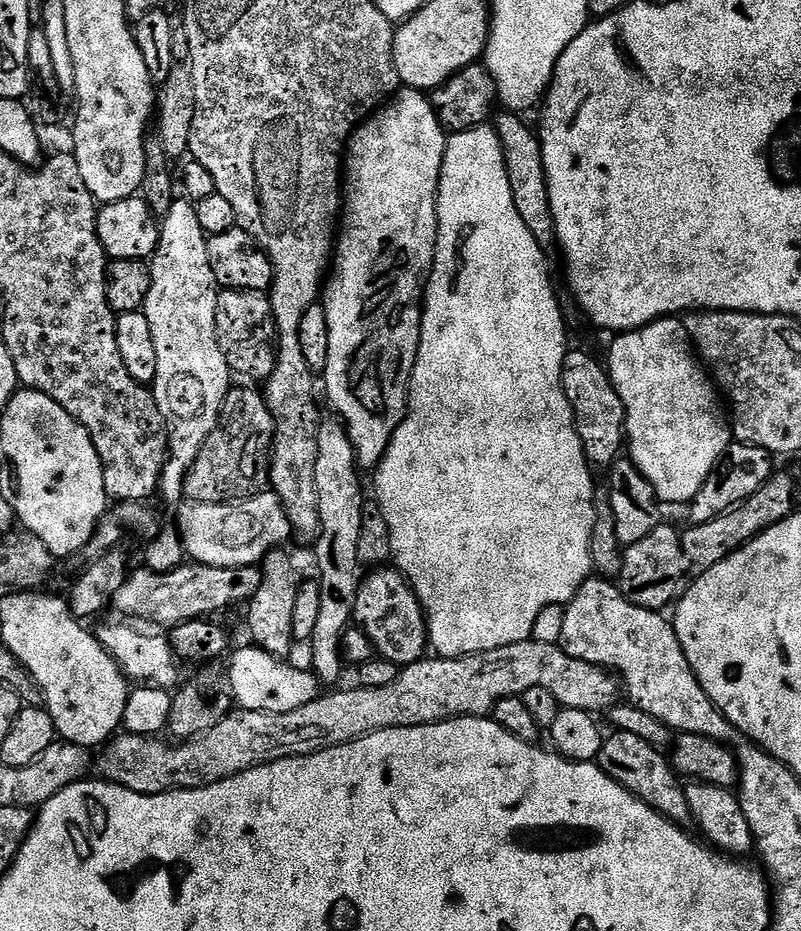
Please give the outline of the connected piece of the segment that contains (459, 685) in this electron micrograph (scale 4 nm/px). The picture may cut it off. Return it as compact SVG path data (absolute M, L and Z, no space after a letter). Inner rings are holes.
M529 638L517 644L502 646L498 650L486 650L473 656L425 658L416 664L403 665L398 678L394 678L394 682L386 686L373 688L353 686L345 692L332 690L329 691L332 692L329 696L321 694L314 702L306 702L306 706L298 706L298 710L290 710L286 714L233 710L226 718L222 718L222 722L218 722L218 726L214 726L214 730L196 737L195 740L172 743L155 736L120 734L103 745L104 753L98 756L98 772L100 768L99 775L112 784L121 784L147 796L178 788L202 788L205 784L225 780L238 775L239 772L263 764L272 764L275 760L285 760L291 756L309 756L320 752L323 748L348 744L378 730L426 726L443 720L453 720L459 716L491 717L492 709L498 702L502 702L502 698L522 697L524 692L535 687L545 687L546 690L550 690L560 706L573 712L601 714L600 712L605 711L604 713L607 713L618 700L616 684L618 688L617 677L609 669L587 664L578 658L570 658L559 643Z

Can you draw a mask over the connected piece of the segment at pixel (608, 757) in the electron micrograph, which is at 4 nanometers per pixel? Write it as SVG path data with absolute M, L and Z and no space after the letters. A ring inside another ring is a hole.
M613 731L605 735L598 763L607 776L614 778L614 782L630 790L630 794L646 802L646 806L661 812L666 819L681 826L691 821L690 806L686 806L685 785L678 779L678 773L672 767L669 757L650 742L637 738L635 734Z

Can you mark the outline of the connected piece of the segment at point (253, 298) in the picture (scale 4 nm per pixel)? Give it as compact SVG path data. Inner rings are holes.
M237 288L218 291L216 307L216 336L220 339L220 349L229 369L240 376L267 382L276 365L276 319L272 313L272 301L265 293L247 292ZM264 336L264 344L256 344Z

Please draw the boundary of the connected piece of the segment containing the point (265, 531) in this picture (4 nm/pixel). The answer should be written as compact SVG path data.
M265 490L253 496L250 500L238 500L230 504L198 504L195 502L184 502L179 505L180 508L180 524L178 523L178 531L180 539L184 541L184 550L189 561L197 564L205 564L206 566L218 566L219 568L250 568L259 565L263 561L264 557L269 552L275 552L287 540L293 539L292 527L290 526L290 518L286 518L286 510L282 506L282 502L277 498L275 492L271 490Z

